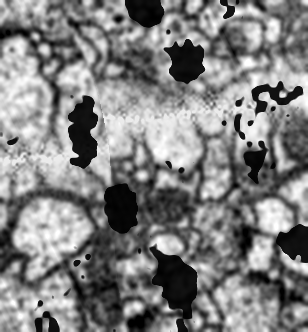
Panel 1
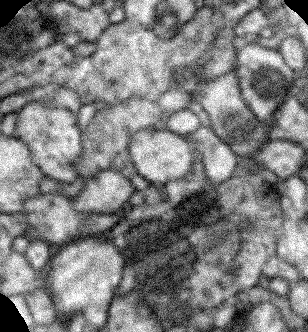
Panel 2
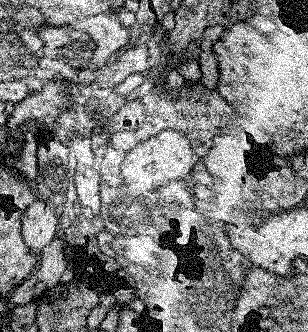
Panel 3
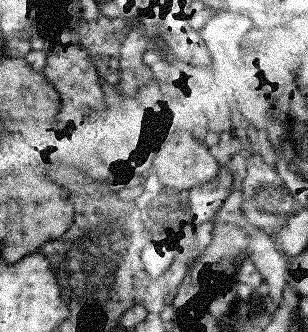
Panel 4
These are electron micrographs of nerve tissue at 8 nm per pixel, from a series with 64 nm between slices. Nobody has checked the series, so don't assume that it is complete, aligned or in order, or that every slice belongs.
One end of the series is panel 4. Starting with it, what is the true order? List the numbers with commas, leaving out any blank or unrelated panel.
4, 3, 1, 2

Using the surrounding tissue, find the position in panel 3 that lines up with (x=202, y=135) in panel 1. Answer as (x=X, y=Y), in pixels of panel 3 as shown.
(x=126, y=152)

